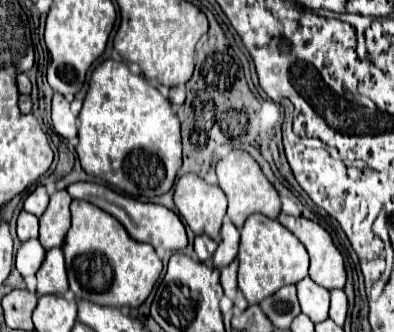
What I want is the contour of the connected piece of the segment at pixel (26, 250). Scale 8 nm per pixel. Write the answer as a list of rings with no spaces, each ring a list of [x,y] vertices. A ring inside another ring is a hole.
[[[38,240],[24,242],[18,248],[18,254],[16,254],[16,268],[18,268],[18,272],[24,278],[34,276],[38,272],[38,268],[42,266],[42,262],[44,262],[44,254],[46,254],[46,250],[42,248],[42,244]]]

